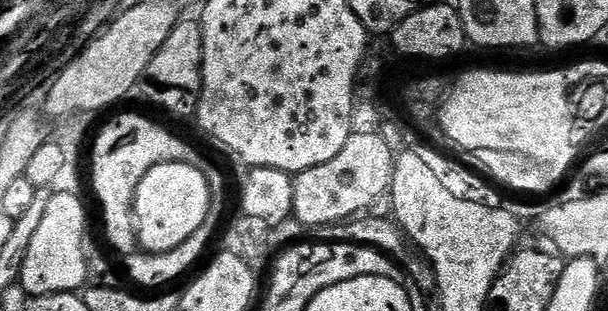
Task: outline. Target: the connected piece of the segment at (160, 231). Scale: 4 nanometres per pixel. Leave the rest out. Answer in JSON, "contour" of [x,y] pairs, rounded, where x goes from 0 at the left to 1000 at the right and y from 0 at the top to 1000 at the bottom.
{"contour":[[[265,524],[257,543],[243,543],[237,582],[220,624],[220,733],[227,743],[225,791],[232,804],[258,826],[273,807],[289,801],[289,788],[303,788],[329,723],[347,701],[349,656],[345,650],[345,611],[342,582],[329,543],[322,543],[308,524]]]}

